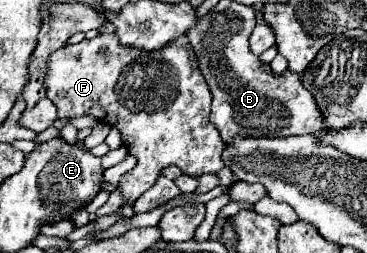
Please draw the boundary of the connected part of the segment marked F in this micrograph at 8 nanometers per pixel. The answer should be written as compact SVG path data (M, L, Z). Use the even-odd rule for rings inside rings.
M98 34L90 40L82 40L78 44L64 46L56 50L50 58L50 72L46 74L46 90L48 98L58 106L58 118L72 116L94 116L114 128L120 130L122 142L132 156L136 156L138 164L130 172L122 174L120 188L124 196L124 218L134 216L132 204L150 190L160 176L164 166L178 166L182 172L192 176L202 176L206 172L220 172L224 168L222 152L226 144L214 124L210 122L210 102L212 94L206 84L206 78L198 66L198 58L194 48L188 44L188 38L178 38L170 48L162 48L162 52L142 52L140 48L126 48L118 44L118 36L114 34Z

